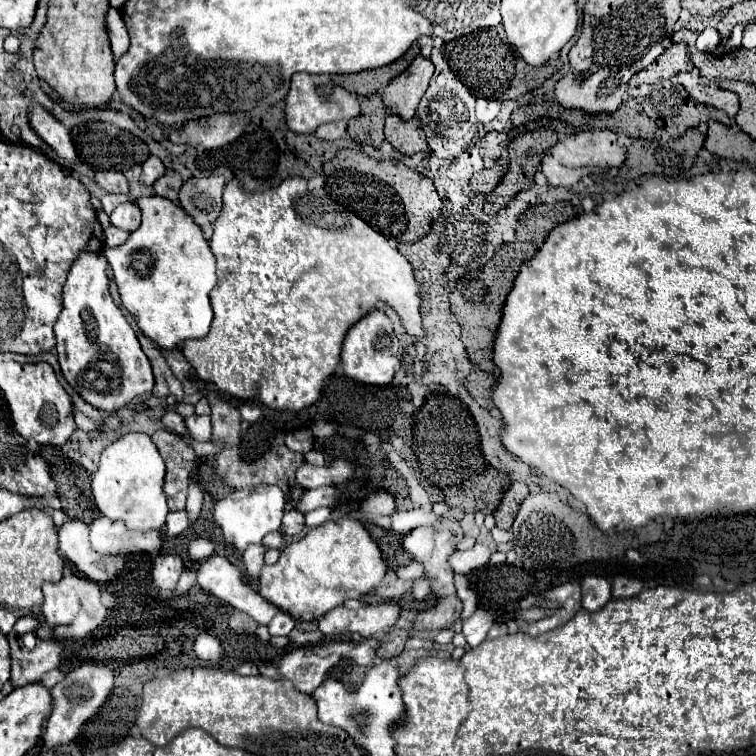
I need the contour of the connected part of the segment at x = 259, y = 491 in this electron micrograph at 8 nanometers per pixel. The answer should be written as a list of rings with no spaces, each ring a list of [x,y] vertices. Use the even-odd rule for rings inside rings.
[[[258,485],[252,489],[236,489],[228,497],[220,499],[212,509],[212,521],[222,529],[224,541],[236,549],[246,549],[250,543],[260,543],[266,533],[278,531],[282,523],[282,507],[286,509],[286,499],[276,485]]]

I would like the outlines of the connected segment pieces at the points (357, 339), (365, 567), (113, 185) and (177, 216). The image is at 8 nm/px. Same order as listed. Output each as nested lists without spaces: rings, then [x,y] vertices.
[[[372,311],[360,319],[346,335],[342,347],[342,369],[344,375],[362,381],[364,385],[388,385],[394,373],[400,369],[398,361],[398,337],[392,329],[392,321],[382,311]]]
[[[336,517],[282,549],[278,563],[262,569],[258,593],[296,621],[314,621],[342,605],[344,599],[358,599],[360,595],[370,593],[380,581],[384,601],[399,599],[412,589],[415,580],[399,578],[398,568],[389,568],[386,572],[378,545],[358,519]]]
[[[98,171],[96,183],[108,193],[128,193],[128,181],[118,171]]]
[[[142,197],[136,201],[142,211],[140,227],[116,249],[104,249],[122,305],[136,319],[140,331],[160,349],[174,349],[186,339],[204,337],[212,323],[208,293],[216,285],[216,259],[202,229],[192,223],[172,201]]]

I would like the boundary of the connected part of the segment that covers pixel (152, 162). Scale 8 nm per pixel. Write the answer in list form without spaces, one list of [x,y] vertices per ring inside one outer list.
[[[148,157],[144,161],[144,165],[142,165],[142,177],[140,177],[140,181],[144,185],[154,185],[154,181],[160,179],[164,173],[166,173],[164,163],[158,157]]]

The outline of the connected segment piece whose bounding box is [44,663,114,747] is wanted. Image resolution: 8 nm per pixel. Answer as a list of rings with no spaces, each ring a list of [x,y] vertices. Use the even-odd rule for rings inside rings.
[[[84,663],[74,671],[66,673],[66,677],[52,687],[52,715],[46,723],[44,747],[58,747],[62,743],[70,743],[74,737],[80,735],[80,727],[98,711],[98,707],[106,701],[114,687],[114,675],[106,665],[98,663]]]

